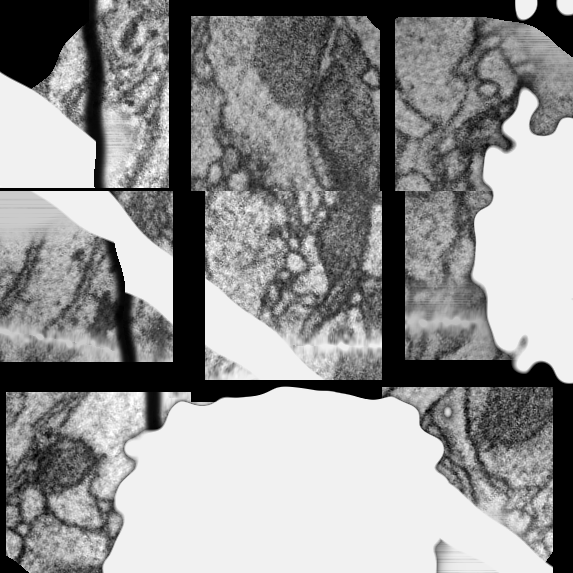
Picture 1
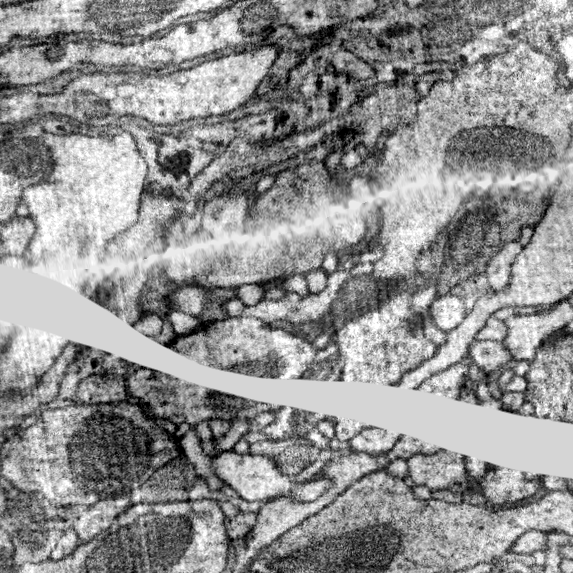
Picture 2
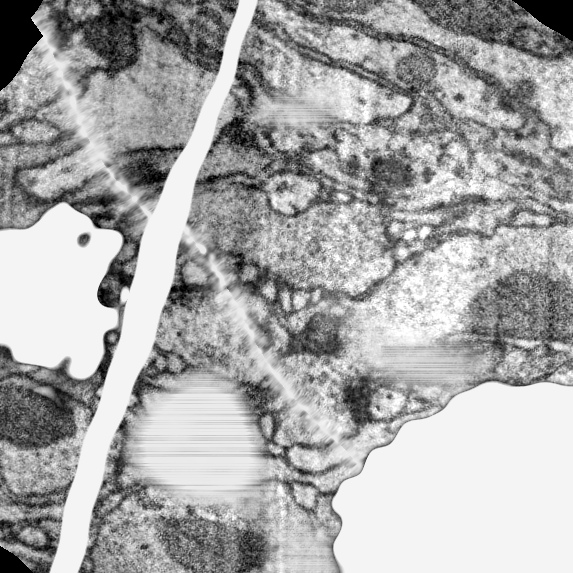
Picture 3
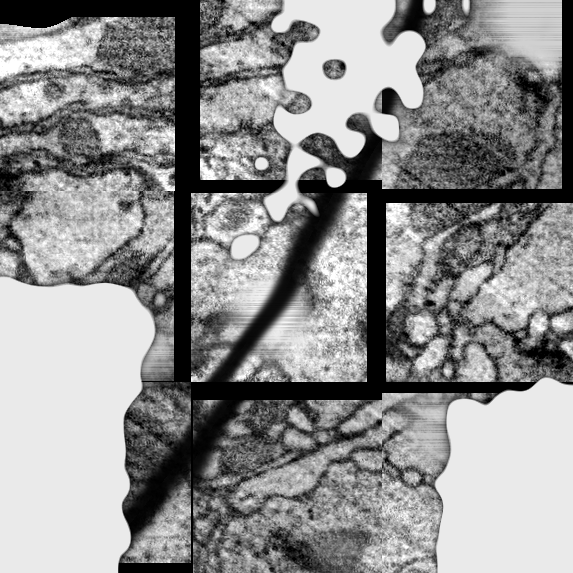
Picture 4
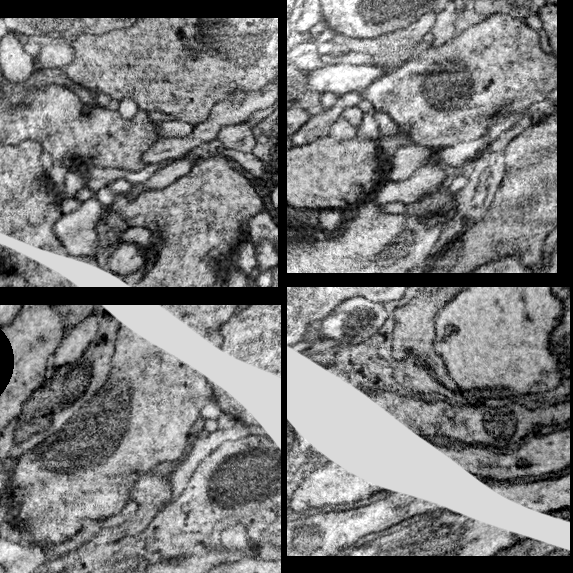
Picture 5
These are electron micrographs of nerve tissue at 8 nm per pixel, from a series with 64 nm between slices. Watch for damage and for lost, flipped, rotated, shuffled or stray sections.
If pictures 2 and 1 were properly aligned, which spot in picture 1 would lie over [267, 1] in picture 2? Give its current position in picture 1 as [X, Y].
[77, 117]

